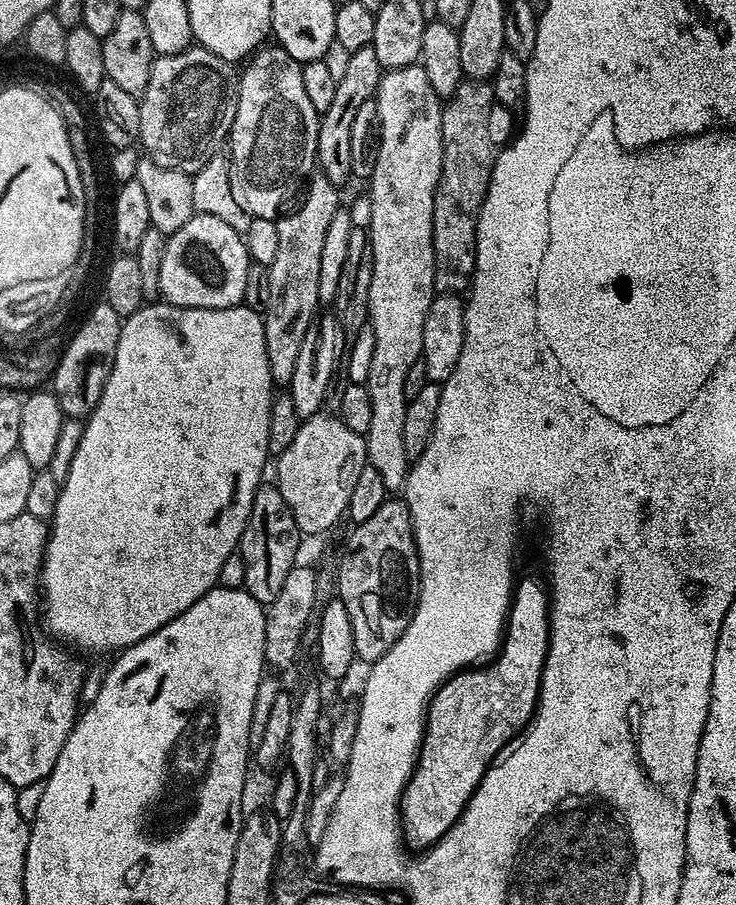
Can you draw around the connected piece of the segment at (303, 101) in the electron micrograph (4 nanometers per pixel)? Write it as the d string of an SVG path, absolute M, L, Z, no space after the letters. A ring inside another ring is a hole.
M264 46L243 65L239 73L238 110L234 126L228 134L226 152L230 157L230 190L246 214L258 219L276 220L284 203L301 191L302 185L313 175L316 163L316 143L320 129L321 113L314 110L302 83L302 65L279 46Z

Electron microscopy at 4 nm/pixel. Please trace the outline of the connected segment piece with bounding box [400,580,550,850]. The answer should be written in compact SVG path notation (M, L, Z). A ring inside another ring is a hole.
M524 580L521 584L519 581L512 593L499 652L483 666L457 672L432 695L432 701L428 703L428 718L424 722L424 741L420 744L420 754L400 795L400 826L409 849L427 850L449 832L476 793L493 758L505 751L528 727L536 710L536 700L540 697L540 675L544 673L549 631L550 596L545 585L543 588L536 580Z

